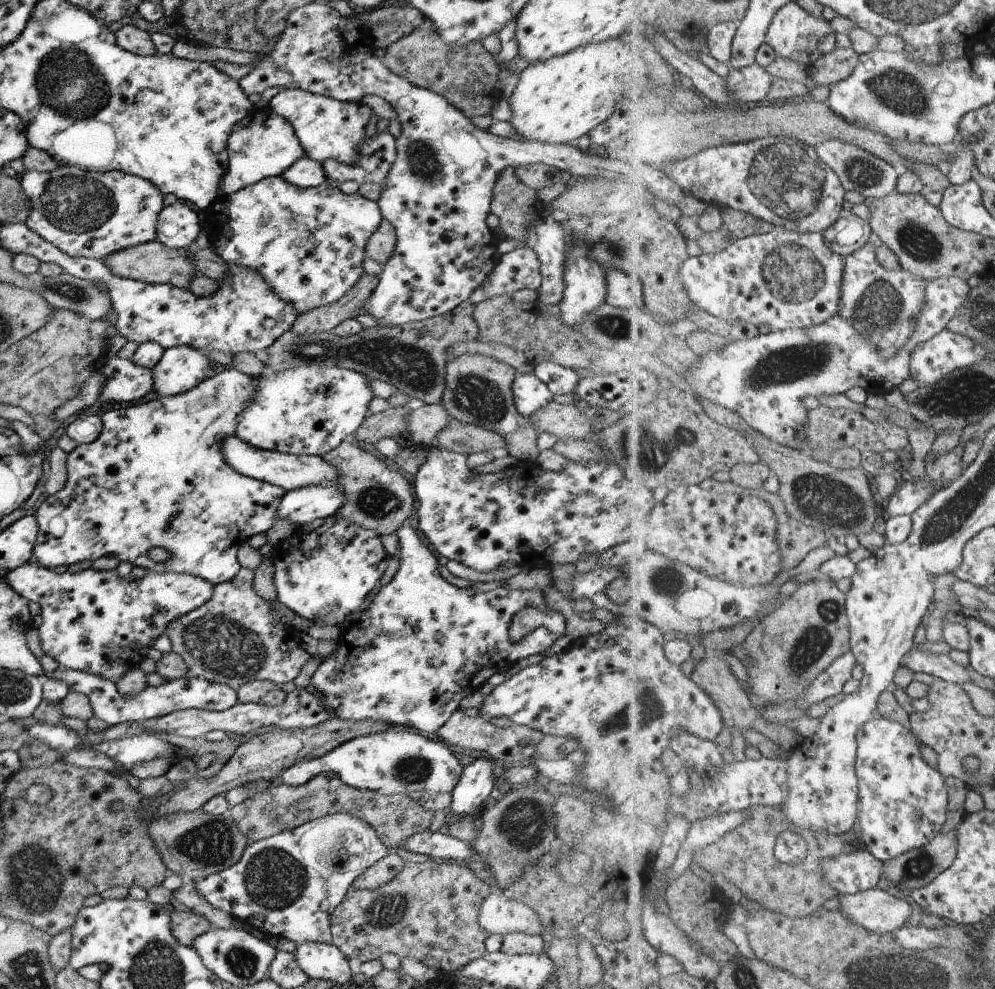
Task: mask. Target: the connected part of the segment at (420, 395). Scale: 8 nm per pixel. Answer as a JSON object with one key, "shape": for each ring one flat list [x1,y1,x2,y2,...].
{"shape":[[468,300,460,302,449,312,407,324,377,325,361,329,357,334,340,337,332,331,296,335,290,330,280,334,260,355,267,373,294,369,298,365,329,365,354,370,368,379,392,384,397,392,406,394,414,404,436,405,444,389,445,349,455,342,473,340,477,325]]}

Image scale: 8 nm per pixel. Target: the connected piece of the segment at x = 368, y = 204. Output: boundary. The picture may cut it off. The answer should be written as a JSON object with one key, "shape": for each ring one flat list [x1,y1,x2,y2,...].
{"shape":[[280,176,258,180,255,184,247,185,245,188,239,189,237,192,227,196,218,194,211,201,211,204,204,208,204,212,205,220,208,220,205,231,211,239,209,246,211,246,213,252,217,253,227,264,241,265,246,269,256,270,262,276,262,279,265,279,266,283,270,284,270,289,279,298,282,298,282,301,290,302,290,305,293,306,297,313,304,313,306,310,334,303,357,282,357,279,363,272,361,260,363,255,365,255,365,243,382,219,376,202,367,200,357,193,348,195,341,193,336,184,326,181,319,186,302,189,294,184,289,184,289,182,283,180]]}

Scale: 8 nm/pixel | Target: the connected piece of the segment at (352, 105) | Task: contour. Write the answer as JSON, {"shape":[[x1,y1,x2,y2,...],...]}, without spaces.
{"shape":[[283,89,268,102,271,110,292,126,305,156,317,162,334,158,340,163,354,163,371,111,366,105,353,101,338,101,301,89]]}

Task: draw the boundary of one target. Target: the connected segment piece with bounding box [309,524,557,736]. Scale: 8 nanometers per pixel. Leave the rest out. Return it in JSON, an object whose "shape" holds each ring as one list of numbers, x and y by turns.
{"shape":[[404,524,400,529,397,529,395,534,398,536,400,542,400,556,398,560,398,568,391,580,385,586,376,590,373,596,367,600,365,608,359,612,360,619,350,629,343,629,340,631,335,650,324,661,321,661,316,670,309,678,311,686,315,688,315,692,321,694,321,700,325,708,331,710,335,717,340,719,351,719,352,721,381,721,389,726,402,726,418,731,425,736,432,736,448,718,449,715,458,709,459,700,467,694,478,689,489,676,494,672,503,672,508,667,519,660,525,658,530,654,542,654,554,643,557,638,556,634,549,632,544,626,536,627,529,635,523,637,516,644,510,642,507,636,507,628,511,623,511,618,517,610,521,610,524,606,533,606,545,608,545,600,543,599,540,589,525,589,525,590,511,590,503,587,498,587,487,592,474,592,469,588,459,588,455,585,449,584,439,572,438,560,433,554,427,550,421,542,413,529,407,524]]}

